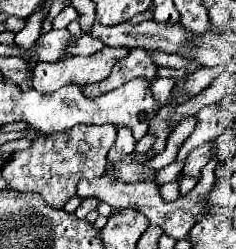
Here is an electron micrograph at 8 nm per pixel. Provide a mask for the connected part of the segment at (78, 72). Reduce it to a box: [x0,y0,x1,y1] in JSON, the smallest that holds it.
[33,47,127,95]

